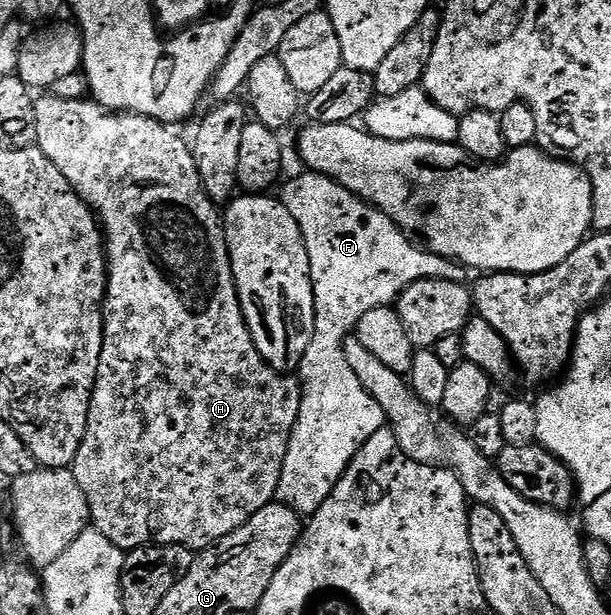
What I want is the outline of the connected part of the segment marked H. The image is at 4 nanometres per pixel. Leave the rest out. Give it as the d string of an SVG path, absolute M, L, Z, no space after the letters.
M43 94L36 99L35 109L37 110L37 146L45 154L45 158L49 158L49 162L53 162L53 166L57 166L57 170L61 170L61 174L65 174L65 178L71 183L71 189L95 213L105 233L105 251L107 254L107 298L103 302L101 362L97 366L95 388L91 391L91 409L89 410L89 422L85 430L85 438L77 450L77 458L69 471L75 475L77 484L81 486L81 490L85 494L87 505L91 511L90 523L93 525L94 531L105 534L105 538L109 538L109 542L113 542L118 548L130 550L132 548L145 548L148 544L169 544L172 546L182 546L184 549L195 548L194 550L210 548L212 544L217 543L221 538L233 534L233 530L245 526L245 522L249 522L249 518L253 518L253 514L257 514L257 510L261 510L265 505L272 503L276 499L275 491L278 490L279 483L284 483L285 480L283 463L285 462L287 447L291 441L291 431L295 429L295 423L301 410L303 385L294 375L273 370L273 366L269 366L265 362L265 358L261 358L261 354L257 350L257 346L253 342L251 335L245 334L243 311L239 305L239 292L235 289L235 275L231 269L231 256L227 253L227 237L223 235L221 212L220 209L215 209L216 201L207 195L205 186L201 182L201 174L197 170L195 156L191 152L191 144L188 141L183 141L182 134L178 132L180 129L174 124L163 124L159 120L154 120L148 116L139 116L135 112L112 112L111 109L103 108L90 98L74 100L73 98L59 98L52 94Z

